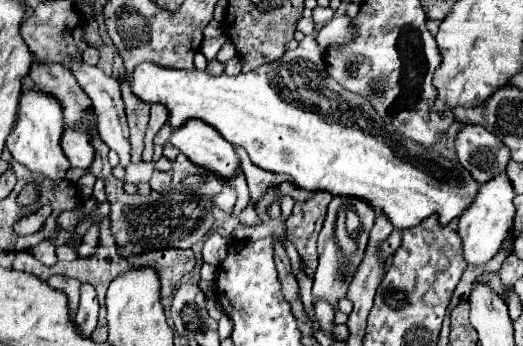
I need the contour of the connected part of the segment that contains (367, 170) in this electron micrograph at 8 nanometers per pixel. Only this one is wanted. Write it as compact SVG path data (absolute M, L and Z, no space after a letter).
M306 36L296 50L286 50L282 58L238 76L212 76L206 70L176 70L142 62L130 76L130 90L146 104L164 104L172 130L178 130L194 118L202 120L216 128L228 142L242 146L258 168L290 174L296 184L308 192L360 198L376 212L382 212L390 224L400 230L414 228L434 214L438 216L440 226L448 226L454 218L464 214L480 188L470 172L466 172L466 168L456 160L400 136L392 124L386 124L378 112L370 108L368 100L342 88L334 78L330 78L322 66L322 50L314 36Z

